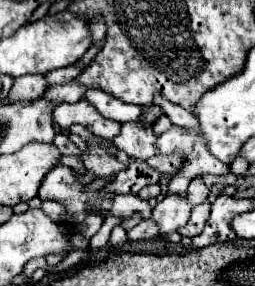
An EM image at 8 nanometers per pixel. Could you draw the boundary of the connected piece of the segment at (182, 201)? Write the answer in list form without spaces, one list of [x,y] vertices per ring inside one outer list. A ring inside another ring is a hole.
[[[168,191],[168,195],[154,207],[152,219],[160,225],[160,233],[172,233],[188,221],[190,211],[192,205],[188,203],[186,195],[176,195]]]

